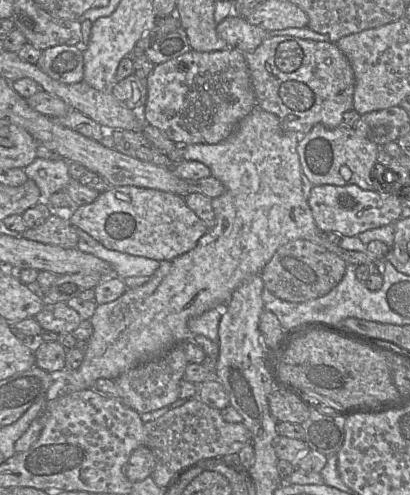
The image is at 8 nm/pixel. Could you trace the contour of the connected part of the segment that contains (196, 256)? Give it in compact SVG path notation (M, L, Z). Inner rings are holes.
M255 106L254 109L246 116L244 117L241 122L238 124L238 126L236 127L236 129L234 130L234 132L227 138L225 139L224 141L220 142L220 143L217 143L217 144L203 144L203 143L200 143L200 144L189 144L189 145L186 145L182 150L181 150L181 159L182 160L189 160L189 161L199 161L203 164L205 164L207 167L209 167L209 169L211 170L211 175L214 176L215 178L217 178L218 180L220 180L224 187L225 187L225 192L218 196L218 197L215 197L215 198L212 198L212 207L213 207L213 210L214 210L214 214L215 214L215 226L212 228L212 229L209 229L198 241L197 245L190 251L180 255L180 256L177 256L173 259L170 259L170 260L164 260L164 261L161 261L160 262L160 266L159 268L156 270L156 272L149 278L149 280L138 286L138 287L135 287L135 288L128 288L119 298L117 298L116 300L112 301L112 302L109 302L109 303L105 303L105 304L100 304L100 305L97 305L96 307L96 310L93 314L93 316L91 317L91 319L89 320L91 323L92 323L92 326L93 326L93 334L91 335L90 339L88 340L88 347L87 347L87 350L86 352L84 353L84 359L83 359L83 362L82 364L80 365L80 367L76 370L67 370L67 369L64 369L63 371L61 371L59 374L58 374L58 377L54 377L53 376L53 383L51 385L51 387L49 388L48 392L46 393L46 397L47 397L47 401L51 398L54 398L56 396L59 396L60 394L67 394L67 393L72 393L72 392L76 392L76 391L80 391L80 390L85 390L85 389L91 389L94 385L94 383L100 379L100 378L105 378L105 379L112 379L112 380L115 380L118 376L120 376L122 373L128 371L129 369L131 368L134 368L135 366L143 363L143 362L146 362L150 359L153 359L155 357L158 357L162 354L164 354L166 351L168 351L170 348L172 348L173 346L179 344L179 343L184 343L186 341L188 341L189 339L191 339L191 332L188 328L188 321L193 318L193 317L197 317L201 314L203 314L204 312L210 310L210 309L213 309L213 308L216 308L216 309L221 309L223 310L223 307L226 306L229 301L231 300L232 298L232 295L234 293L234 291L247 279L249 278L250 276L253 276L253 275L257 275L257 274L261 274L262 272L262 269L264 268L264 266L270 261L270 259L272 258L272 256L274 255L274 253L277 251L277 249L288 243L289 241L292 241L292 240L296 240L296 239L305 239L305 240L308 240L308 241L311 241L321 247L324 247L325 249L337 254L339 257L341 257L343 260L345 260L345 262L347 264L355 264L355 265L359 265L359 264L370 264L371 262L375 261L376 259L383 259L383 258L377 258L377 256L369 251L351 251L351 250L346 250L342 247L340 247L338 244L335 244L335 243L332 243L330 242L326 237L325 237L325 233L324 231L320 230L316 223L315 223L315 220L313 218L313 215L312 215L312 212L311 212L311 209L309 207L309 204L308 204L308 199L305 197L304 195L304 192L303 192L303 181L302 181L302 169L301 169L301 165L300 165L300 160L299 160L299 155L298 155L298 151L297 151L297 146L298 146L298 142L300 140L300 134L294 132L294 131L287 131L287 130L284 130L281 126L281 123L280 123L280 120L279 118L275 115L275 114L272 114L270 112L267 112L263 109L261 109L259 106Z

